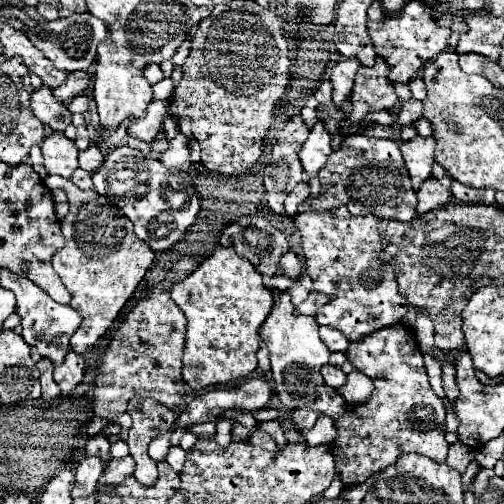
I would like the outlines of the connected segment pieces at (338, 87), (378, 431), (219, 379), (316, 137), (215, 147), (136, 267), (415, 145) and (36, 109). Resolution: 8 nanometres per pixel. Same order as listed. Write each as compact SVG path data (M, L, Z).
M346 58L334 66L334 70L332 70L332 86L334 86L332 100L338 108L342 108L350 98L350 92L354 86L354 76L356 76L358 68L360 68L360 62L356 58Z
M406 326L382 328L358 342L350 342L346 356L358 372L372 378L374 390L366 402L348 408L336 420L338 436L332 442L332 454L342 484L362 484L372 474L394 464L400 454L408 452L444 462L448 454L448 442L444 438L444 404L430 388L414 334Z
M218 248L188 278L176 282L170 296L188 320L182 374L192 390L246 378L256 370L258 328L270 314L274 296L264 288L262 276L246 258L240 258L232 248Z
M316 122L316 126L310 130L308 140L302 146L300 160L308 176L318 176L318 170L326 164L330 156L330 132L326 132L326 126L322 122Z
M178 84L174 86L170 102L170 116L176 120L190 118L192 132L202 148L202 164L222 176L244 174L252 168L264 148L272 148L278 142L282 126L290 118L298 116L316 88L278 88L278 84L266 84L258 92L222 92L218 84Z
M46 176L44 184L56 184L56 188L66 190L70 202L70 212L60 224L66 244L54 254L52 268L72 296L70 306L82 316L80 328L70 338L70 348L76 354L84 354L112 326L150 268L154 252L132 232L132 222L96 190L84 192L60 176Z
M416 136L408 142L400 144L400 152L404 156L406 168L410 172L412 178L412 188L418 190L420 184L430 176L432 170L432 162L434 162L434 138L422 138Z
M42 86L32 92L32 112L34 116L52 128L54 132L64 132L66 126L72 122L72 114L60 100L54 98L48 86Z

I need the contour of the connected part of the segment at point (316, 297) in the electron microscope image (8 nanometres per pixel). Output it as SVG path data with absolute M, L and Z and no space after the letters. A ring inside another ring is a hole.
M310 292L310 296L296 308L296 314L308 314L308 316L316 316L318 308L322 304L326 304L326 300L330 300L330 296L322 294L322 292Z

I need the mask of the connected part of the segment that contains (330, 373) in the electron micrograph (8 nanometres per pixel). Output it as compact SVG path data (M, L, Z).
M326 364L322 368L322 378L324 378L326 386L330 386L330 388L338 388L346 382L346 374L340 368L334 368L332 364Z

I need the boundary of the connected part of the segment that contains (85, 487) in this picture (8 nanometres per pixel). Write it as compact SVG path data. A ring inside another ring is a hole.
M88 456L80 462L80 466L76 468L76 486L72 490L72 498L84 498L94 494L96 484L98 484L98 476L102 476L106 464L102 460L98 460L96 456Z

